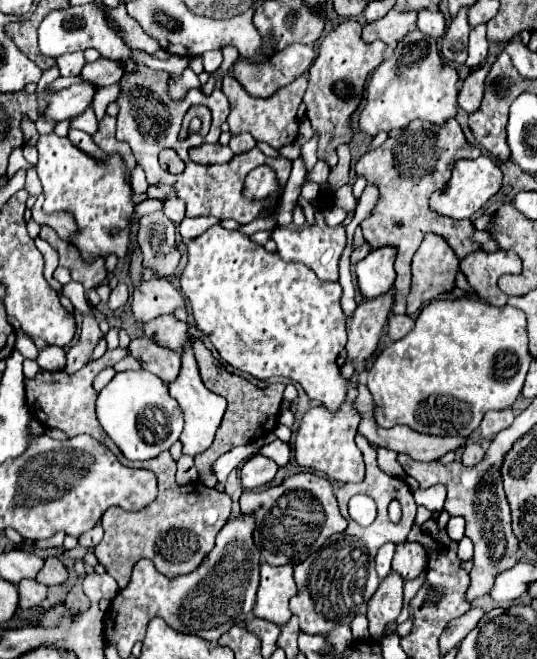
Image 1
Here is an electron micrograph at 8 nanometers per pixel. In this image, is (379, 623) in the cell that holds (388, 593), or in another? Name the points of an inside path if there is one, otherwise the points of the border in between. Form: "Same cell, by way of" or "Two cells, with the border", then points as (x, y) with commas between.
Same cell, by way of (381, 621)

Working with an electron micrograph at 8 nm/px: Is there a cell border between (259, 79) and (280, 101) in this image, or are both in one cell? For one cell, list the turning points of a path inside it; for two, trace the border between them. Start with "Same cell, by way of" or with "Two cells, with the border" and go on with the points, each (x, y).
Two cells, with the border (230, 72), (242, 84), (244, 89), (255, 98), (269, 98), (273, 94), (275, 94), (280, 88), (292, 83), (294, 80), (303, 75)

